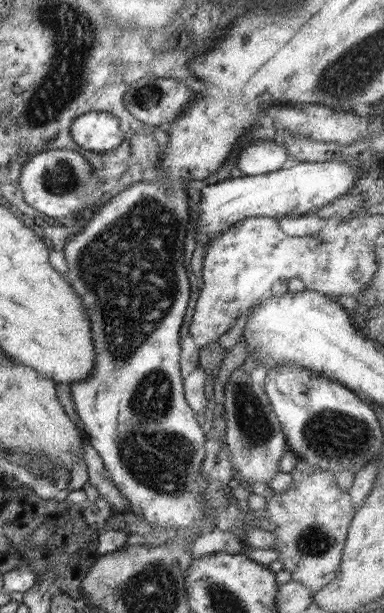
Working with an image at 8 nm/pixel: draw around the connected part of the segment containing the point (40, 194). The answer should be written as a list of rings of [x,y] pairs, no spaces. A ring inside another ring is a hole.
[[[44,151],[22,165],[18,187],[22,191],[23,200],[36,211],[58,219],[68,215],[76,218],[80,211],[88,209],[90,205],[99,206],[108,197],[98,190],[102,184],[94,171],[92,164],[76,151]]]

